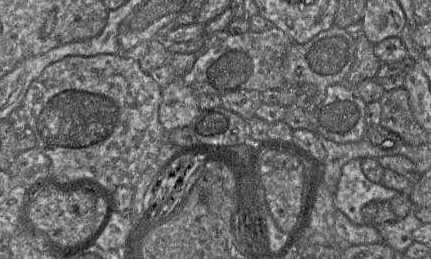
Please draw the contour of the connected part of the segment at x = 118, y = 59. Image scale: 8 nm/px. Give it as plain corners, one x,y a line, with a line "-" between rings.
98,54
94,56
71,55
47,66
30,84
21,107
27,118
27,125
34,133
36,147
51,161
49,177
65,184
86,184
114,194
118,186
135,188
141,175
151,166
158,156
161,146
166,142
166,131
159,119
162,88
149,73
144,72
140,62
118,54

